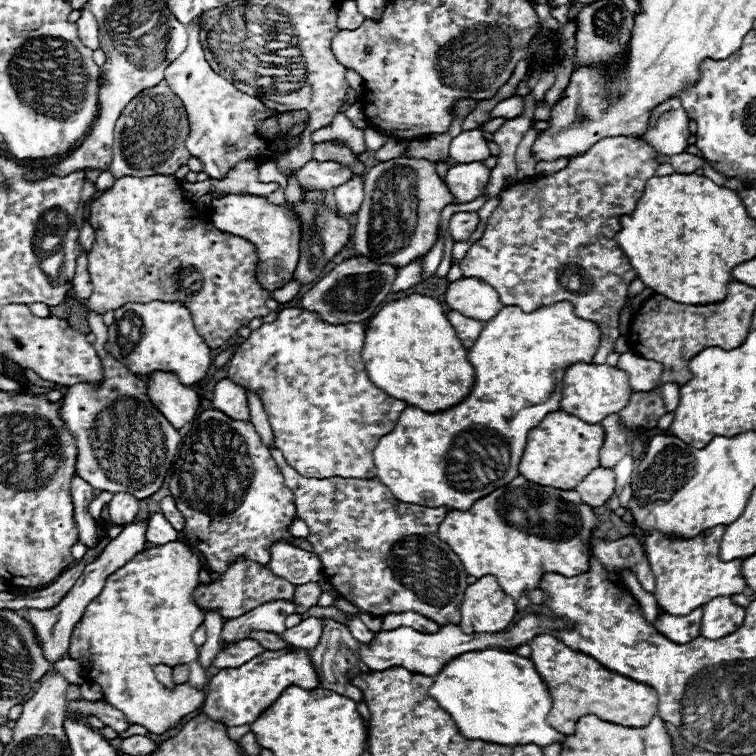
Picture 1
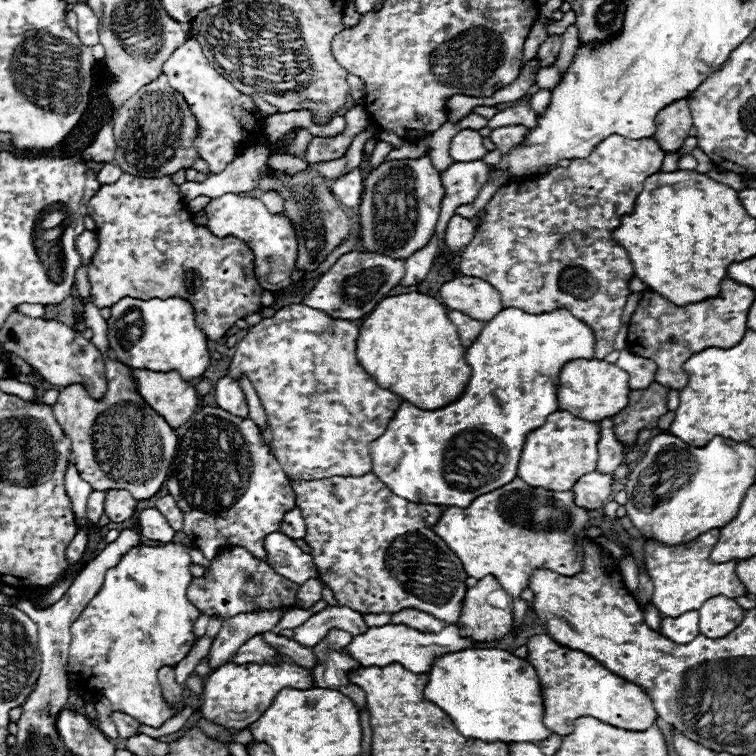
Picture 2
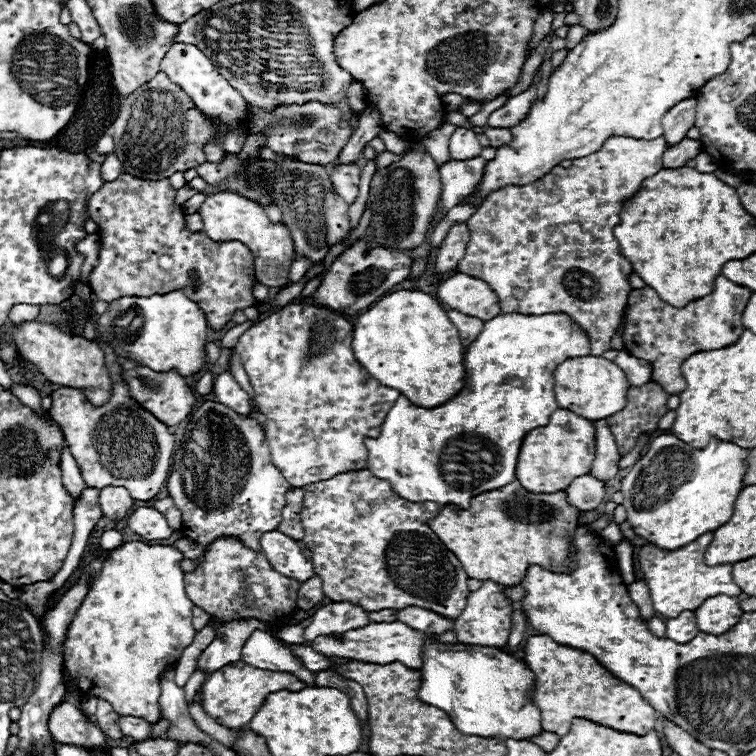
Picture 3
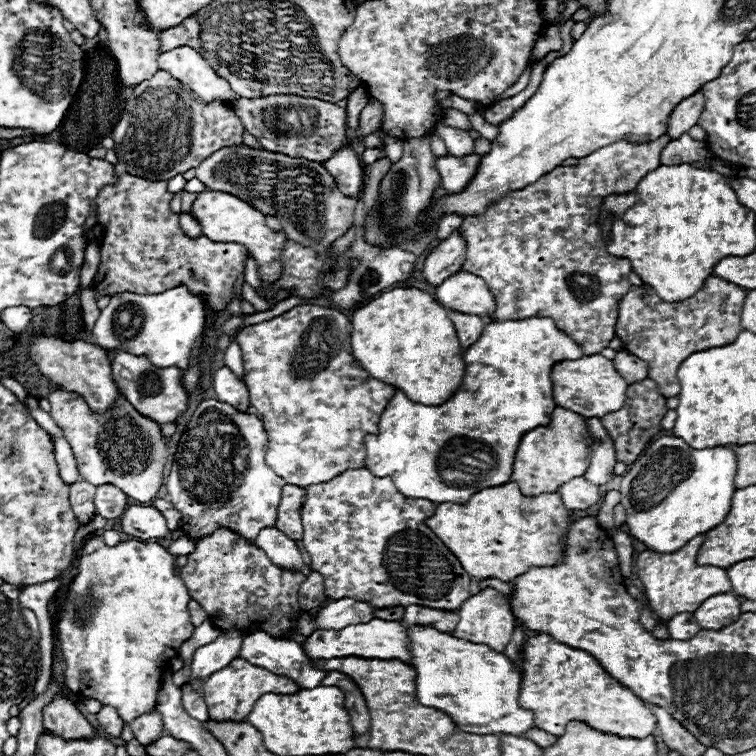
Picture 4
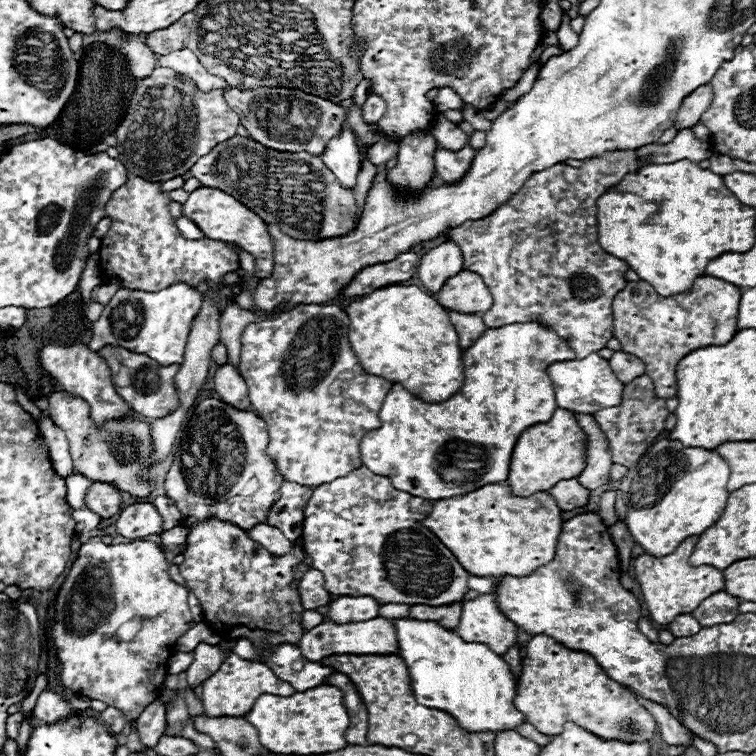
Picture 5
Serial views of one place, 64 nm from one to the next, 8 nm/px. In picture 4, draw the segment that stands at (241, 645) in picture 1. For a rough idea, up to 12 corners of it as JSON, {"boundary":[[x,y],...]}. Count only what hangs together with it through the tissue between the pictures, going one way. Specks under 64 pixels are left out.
{"boundary":[[262,630],[244,638],[240,658],[300,688],[328,674],[310,664],[300,644]]}

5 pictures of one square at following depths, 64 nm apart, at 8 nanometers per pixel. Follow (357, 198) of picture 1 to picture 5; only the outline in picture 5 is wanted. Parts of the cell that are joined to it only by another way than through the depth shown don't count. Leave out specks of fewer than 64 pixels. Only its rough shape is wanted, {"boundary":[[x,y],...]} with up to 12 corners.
{"boundary":[[342,130],[322,162],[344,188],[356,186],[362,164],[356,136]]}

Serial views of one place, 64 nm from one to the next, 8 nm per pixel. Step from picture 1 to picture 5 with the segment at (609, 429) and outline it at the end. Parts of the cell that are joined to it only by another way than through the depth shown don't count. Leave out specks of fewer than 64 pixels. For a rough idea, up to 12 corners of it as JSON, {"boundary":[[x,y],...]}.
{"boundary":[[576,414],[588,436],[584,488],[610,482],[612,450],[590,414]]}

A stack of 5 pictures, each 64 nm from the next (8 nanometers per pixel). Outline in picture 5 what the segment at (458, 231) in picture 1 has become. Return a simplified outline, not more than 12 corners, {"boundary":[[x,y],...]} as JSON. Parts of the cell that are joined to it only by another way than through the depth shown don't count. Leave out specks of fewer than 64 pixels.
{"boundary":[[454,240],[432,248],[418,266],[424,288],[438,292],[464,268]]}

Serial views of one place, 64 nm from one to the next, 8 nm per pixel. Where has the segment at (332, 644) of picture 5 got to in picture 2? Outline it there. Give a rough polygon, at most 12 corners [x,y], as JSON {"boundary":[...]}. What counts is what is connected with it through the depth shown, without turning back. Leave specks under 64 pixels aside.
{"boundary":[[456,624],[368,628],[346,648],[362,666],[428,674],[438,656],[474,648]]}

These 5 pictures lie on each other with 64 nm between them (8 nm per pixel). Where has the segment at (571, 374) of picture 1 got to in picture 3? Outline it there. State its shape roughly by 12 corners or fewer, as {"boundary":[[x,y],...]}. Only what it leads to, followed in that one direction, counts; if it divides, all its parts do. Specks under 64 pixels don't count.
{"boundary":[[602,356],[562,362],[560,408],[604,420],[626,406],[628,378]]}

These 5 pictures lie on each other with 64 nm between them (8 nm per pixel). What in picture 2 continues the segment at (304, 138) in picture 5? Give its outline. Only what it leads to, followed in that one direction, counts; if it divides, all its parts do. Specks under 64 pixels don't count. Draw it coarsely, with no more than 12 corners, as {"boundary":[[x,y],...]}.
{"boundary":[[344,134],[312,138],[306,162],[328,162],[342,158],[352,140]]}

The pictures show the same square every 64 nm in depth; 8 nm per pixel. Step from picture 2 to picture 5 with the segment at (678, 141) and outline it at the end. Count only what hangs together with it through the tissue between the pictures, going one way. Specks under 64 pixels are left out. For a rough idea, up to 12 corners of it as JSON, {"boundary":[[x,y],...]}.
{"boundary":[[710,84],[686,96],[674,122],[678,130],[698,124],[712,102]]}

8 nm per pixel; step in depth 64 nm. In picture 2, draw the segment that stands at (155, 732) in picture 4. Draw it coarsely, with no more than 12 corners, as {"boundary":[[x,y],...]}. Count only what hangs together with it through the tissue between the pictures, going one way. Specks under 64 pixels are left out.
{"boundary":[[112,712],[120,738],[138,734],[140,724],[122,712]]}

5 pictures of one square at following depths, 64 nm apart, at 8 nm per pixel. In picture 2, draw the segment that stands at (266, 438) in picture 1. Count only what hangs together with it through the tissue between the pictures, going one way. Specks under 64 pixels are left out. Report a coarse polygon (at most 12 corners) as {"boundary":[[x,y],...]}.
{"boundary":[[248,378],[240,386],[248,400],[248,418],[260,430],[266,428],[266,412]]}

